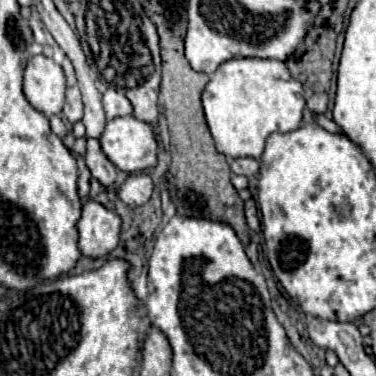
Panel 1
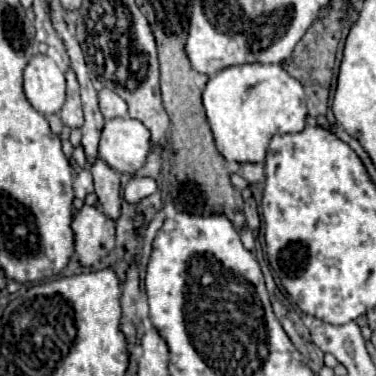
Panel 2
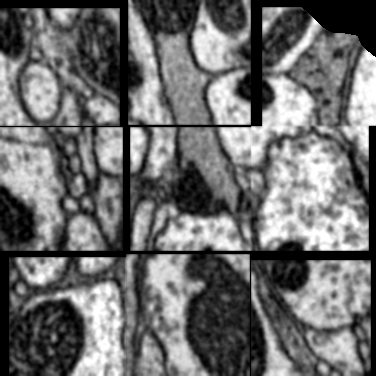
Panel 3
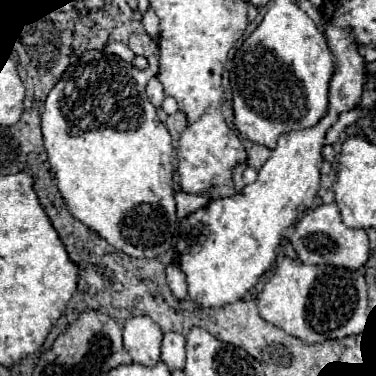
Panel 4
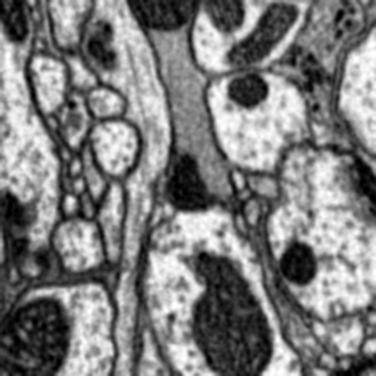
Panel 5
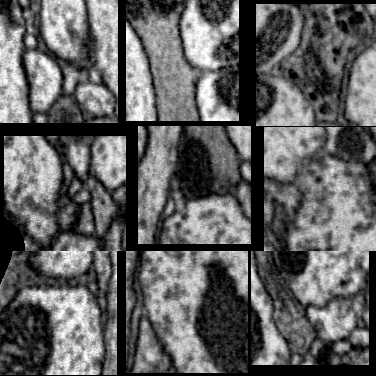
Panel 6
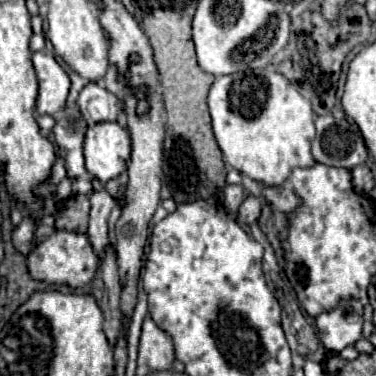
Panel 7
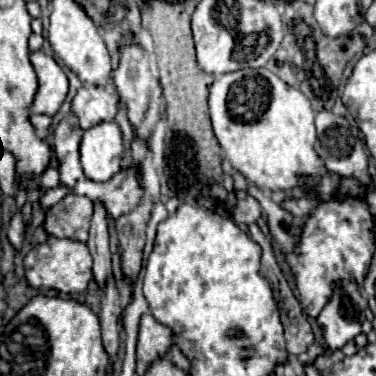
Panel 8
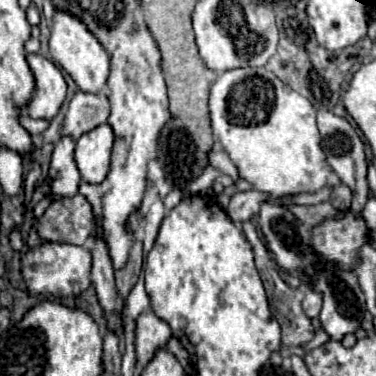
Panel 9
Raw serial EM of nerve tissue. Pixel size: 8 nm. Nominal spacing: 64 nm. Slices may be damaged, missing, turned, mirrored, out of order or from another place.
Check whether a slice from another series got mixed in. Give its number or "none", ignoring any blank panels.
4

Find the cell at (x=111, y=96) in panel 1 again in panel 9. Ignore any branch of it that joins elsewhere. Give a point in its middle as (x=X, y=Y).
(x=86, y=112)

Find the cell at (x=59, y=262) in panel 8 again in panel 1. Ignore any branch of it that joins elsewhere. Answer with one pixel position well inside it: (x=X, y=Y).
(x=99, y=231)

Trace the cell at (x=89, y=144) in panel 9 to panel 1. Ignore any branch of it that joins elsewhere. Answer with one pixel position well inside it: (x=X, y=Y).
(x=129, y=142)

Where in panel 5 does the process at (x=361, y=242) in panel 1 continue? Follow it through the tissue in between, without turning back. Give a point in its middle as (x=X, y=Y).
(x=331, y=244)

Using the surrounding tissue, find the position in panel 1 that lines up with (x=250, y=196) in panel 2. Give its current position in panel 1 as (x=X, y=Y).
(x=250, y=196)

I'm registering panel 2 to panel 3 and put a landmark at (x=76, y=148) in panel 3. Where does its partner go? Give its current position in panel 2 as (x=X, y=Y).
(x=79, y=146)

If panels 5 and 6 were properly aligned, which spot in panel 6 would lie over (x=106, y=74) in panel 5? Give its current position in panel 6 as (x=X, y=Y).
(x=98, y=71)

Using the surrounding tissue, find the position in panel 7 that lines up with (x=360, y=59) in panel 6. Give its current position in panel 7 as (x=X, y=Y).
(x=355, y=55)

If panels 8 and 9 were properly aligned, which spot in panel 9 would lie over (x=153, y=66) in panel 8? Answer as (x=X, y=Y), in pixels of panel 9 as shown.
(x=152, y=63)

